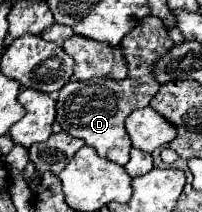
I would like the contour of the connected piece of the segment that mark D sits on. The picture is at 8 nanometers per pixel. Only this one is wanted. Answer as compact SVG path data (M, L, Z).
M146 17L140 21L140 25L126 35L126 39L120 43L124 59L128 63L128 77L122 81L110 81L110 79L90 79L90 81L78 81L72 79L58 91L56 99L56 121L62 125L62 129L82 139L88 147L96 149L100 157L106 157L118 165L126 165L130 159L130 137L124 129L124 119L134 111L148 107L150 99L158 93L160 85L154 79L152 65L168 53L168 49L174 45L168 37L168 31L164 29L162 21L158 17Z

